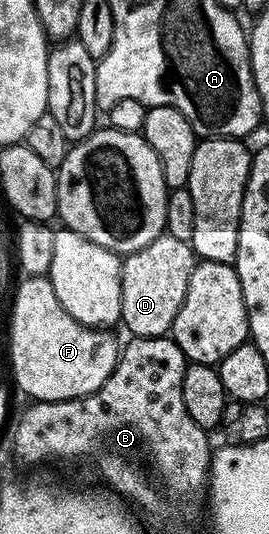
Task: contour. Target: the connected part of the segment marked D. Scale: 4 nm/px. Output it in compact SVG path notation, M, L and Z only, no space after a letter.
M163 234L143 250L135 250L121 261L121 319L133 336L164 336L172 329L175 314L187 298L187 282L195 263L193 245L188 240Z

